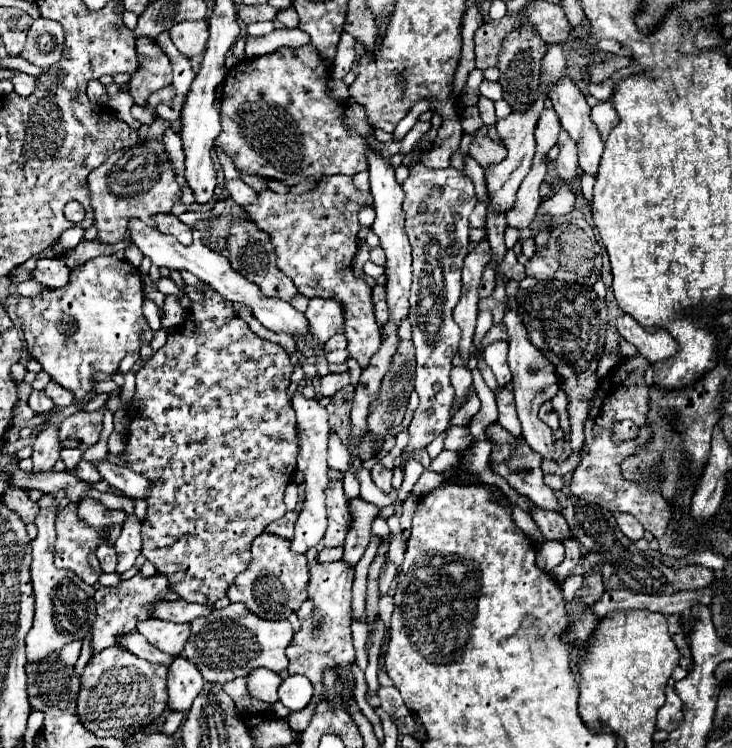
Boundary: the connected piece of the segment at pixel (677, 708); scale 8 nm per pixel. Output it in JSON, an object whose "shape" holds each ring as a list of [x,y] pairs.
{"shape":[[[673,684],[667,686],[667,702],[659,708],[659,714],[657,714],[657,730],[665,730],[665,732],[671,732],[677,728],[677,724],[683,720],[683,702],[681,698],[677,696],[677,692],[673,690]]]}

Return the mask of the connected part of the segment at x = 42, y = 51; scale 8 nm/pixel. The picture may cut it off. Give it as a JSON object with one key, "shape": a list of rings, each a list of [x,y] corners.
{"shape":[[[37,18],[31,26],[31,32],[27,34],[27,44],[21,56],[35,64],[35,66],[51,66],[61,58],[65,34],[63,26],[59,26],[53,20]]]}

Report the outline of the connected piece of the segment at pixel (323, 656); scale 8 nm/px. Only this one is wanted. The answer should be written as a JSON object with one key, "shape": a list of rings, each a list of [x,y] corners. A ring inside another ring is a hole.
{"shape":[[[343,560],[311,566],[309,598],[297,610],[301,630],[295,632],[295,636],[287,648],[287,658],[289,658],[287,670],[289,670],[289,674],[307,676],[315,688],[315,694],[313,694],[313,700],[309,702],[307,708],[289,714],[289,726],[295,732],[303,732],[307,728],[317,702],[323,700],[325,686],[321,682],[321,674],[327,666],[335,668],[335,672],[339,674],[339,680],[337,680],[339,690],[343,690],[341,674],[345,674],[353,680],[353,676],[349,672],[349,666],[355,658],[353,640],[351,640],[351,584],[353,584],[353,566],[347,566],[347,562],[343,562]],[[337,664],[341,668],[337,668]]]}

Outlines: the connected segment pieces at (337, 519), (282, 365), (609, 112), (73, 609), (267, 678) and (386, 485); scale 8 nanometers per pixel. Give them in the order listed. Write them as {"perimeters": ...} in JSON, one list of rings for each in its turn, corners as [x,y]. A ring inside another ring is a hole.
{"perimeters":[[[[329,480],[329,486],[325,490],[327,496],[327,532],[325,532],[325,546],[339,546],[345,542],[345,534],[351,524],[351,516],[347,510],[347,500],[343,496],[341,480]]],[[[191,286],[183,288],[183,294],[191,300],[189,316],[185,324],[167,336],[167,344],[137,372],[137,390],[129,406],[129,436],[125,442],[125,454],[123,462],[127,460],[127,466],[133,472],[143,474],[153,482],[153,490],[149,490],[147,504],[147,516],[143,520],[145,530],[141,530],[143,538],[143,556],[155,564],[157,572],[165,574],[169,580],[169,588],[179,594],[181,600],[185,602],[195,602],[195,604],[213,604],[219,598],[225,596],[229,584],[235,580],[237,574],[241,574],[249,560],[251,560],[251,542],[255,536],[259,536],[269,522],[281,518],[285,514],[285,504],[283,504],[283,494],[287,484],[293,478],[295,466],[297,466],[297,454],[299,454],[299,442],[297,442],[297,424],[295,424],[295,410],[291,406],[291,400],[287,396],[287,388],[291,384],[291,374],[293,374],[293,364],[289,362],[289,354],[279,346],[271,344],[257,334],[253,334],[235,312],[233,304],[225,302],[211,286],[205,286],[203,290],[195,290]]],[[[603,102],[603,104],[597,104],[591,108],[591,118],[593,122],[597,124],[597,130],[601,132],[601,138],[603,142],[607,140],[609,132],[617,126],[617,112],[613,110],[613,104],[611,102]]],[[[43,494],[39,500],[39,514],[35,524],[39,528],[37,538],[33,540],[33,562],[31,562],[31,580],[35,590],[35,620],[33,628],[27,634],[27,658],[31,662],[39,662],[47,654],[63,648],[73,640],[83,640],[95,622],[95,588],[81,582],[73,572],[55,568],[53,564],[53,544],[55,544],[55,518],[59,510],[59,502],[55,494]]],[[[265,668],[253,670],[247,676],[247,690],[253,698],[275,704],[277,702],[277,688],[281,684],[281,678],[277,672],[269,672]]],[[[377,462],[373,468],[371,468],[371,476],[373,476],[373,482],[383,490],[383,492],[389,492],[393,486],[391,486],[391,476],[393,472],[387,470],[381,462]]]]}

